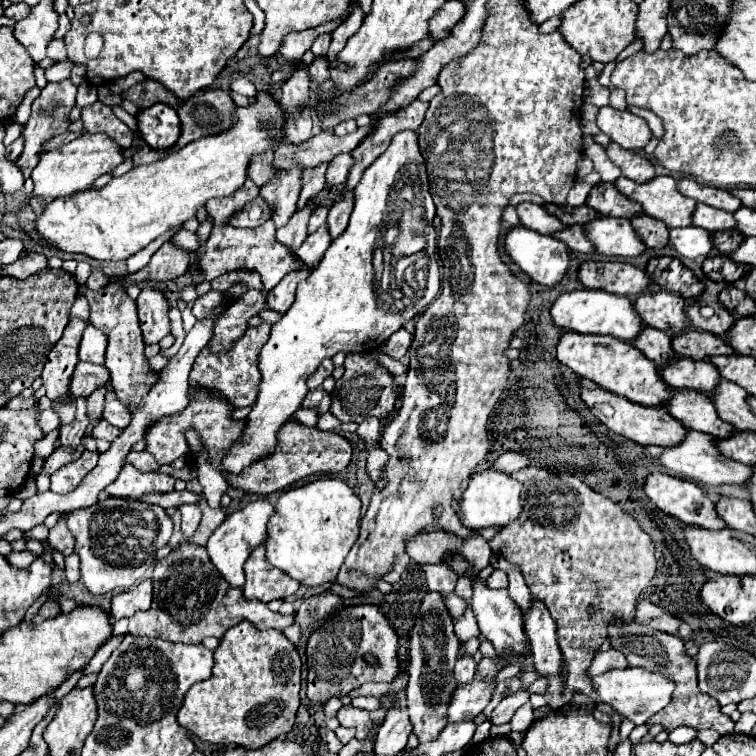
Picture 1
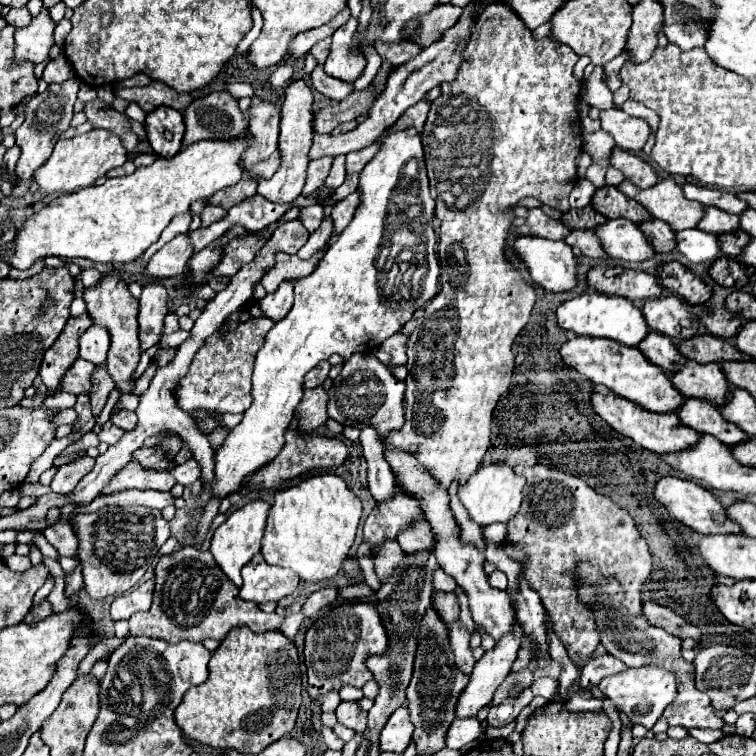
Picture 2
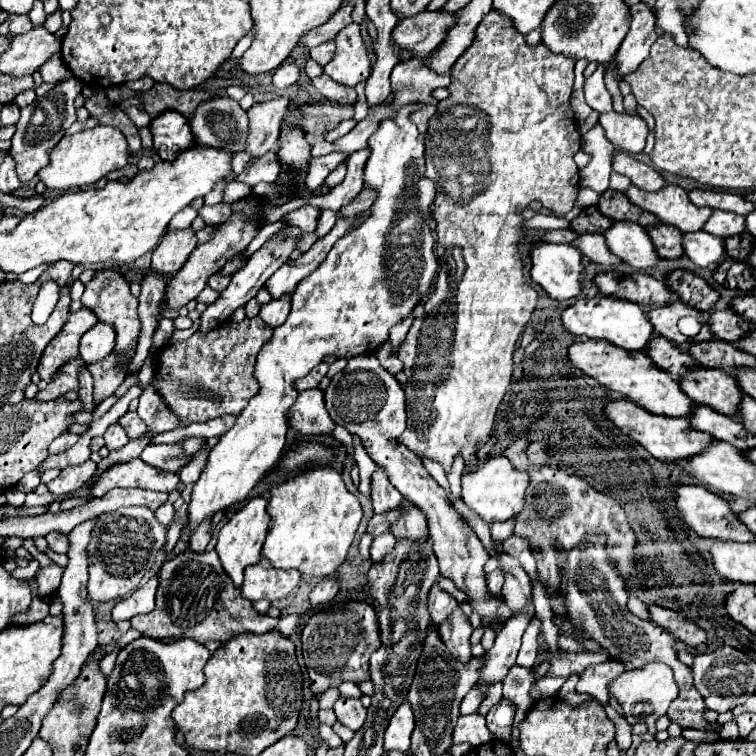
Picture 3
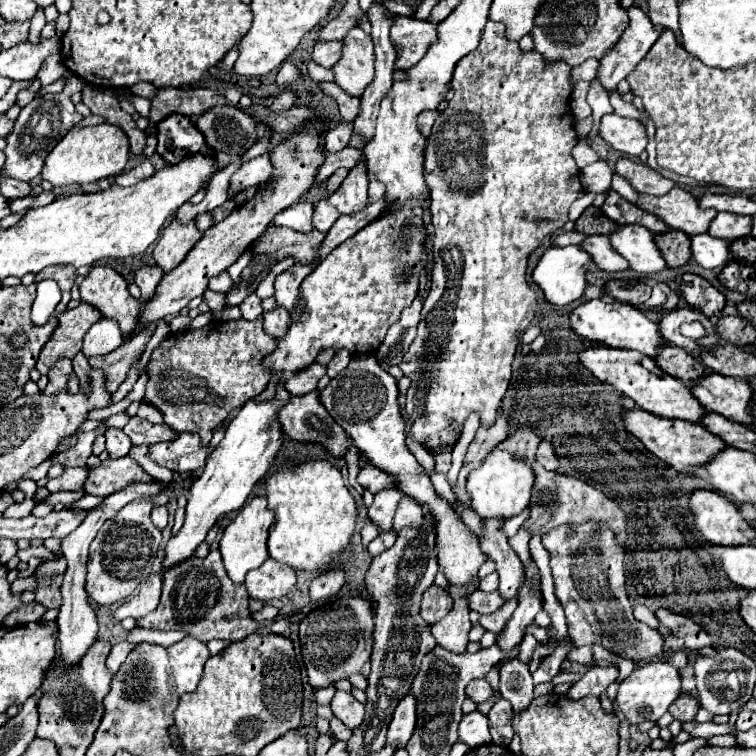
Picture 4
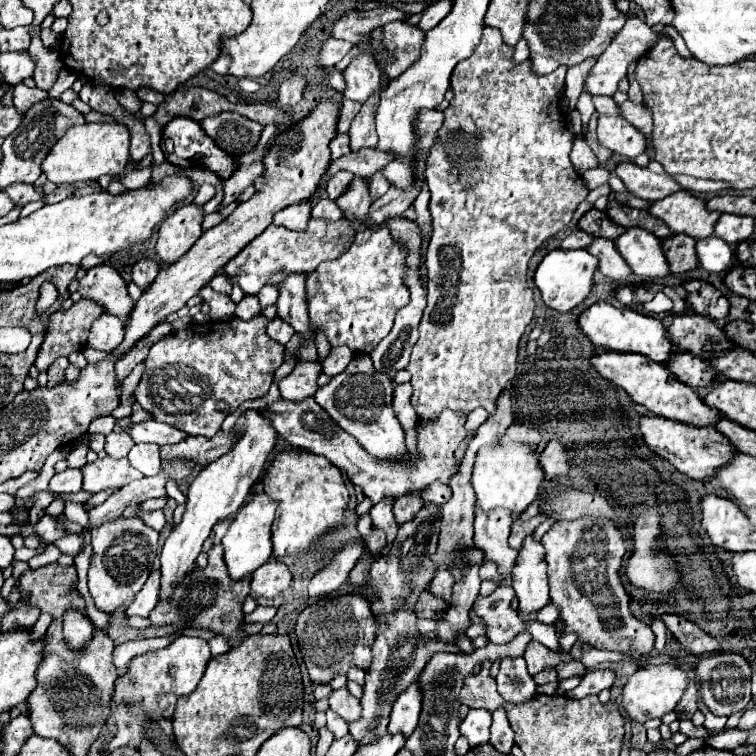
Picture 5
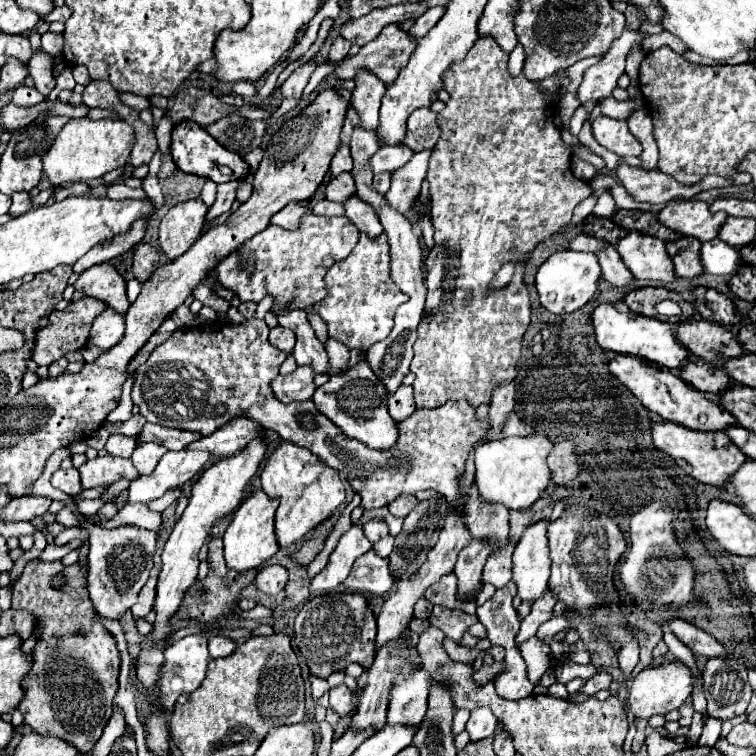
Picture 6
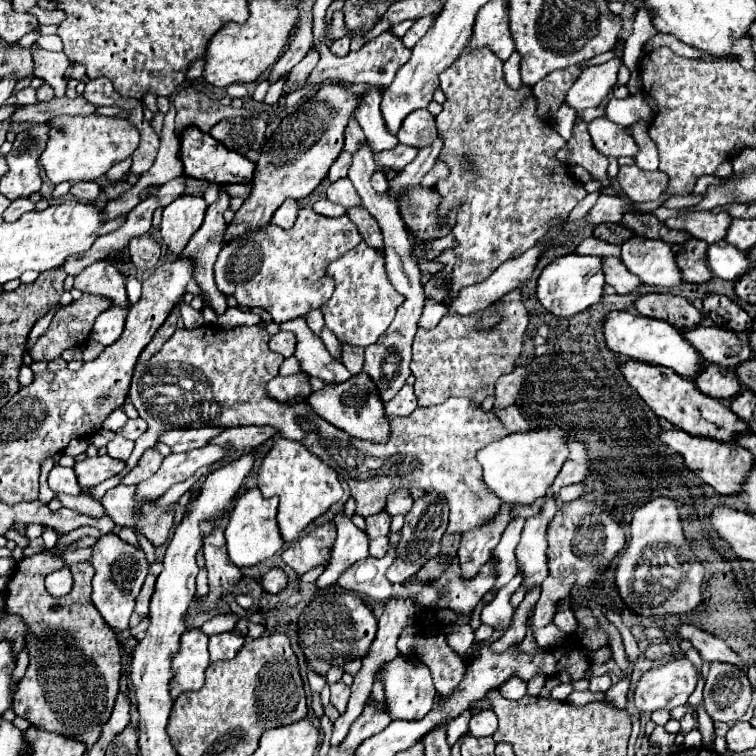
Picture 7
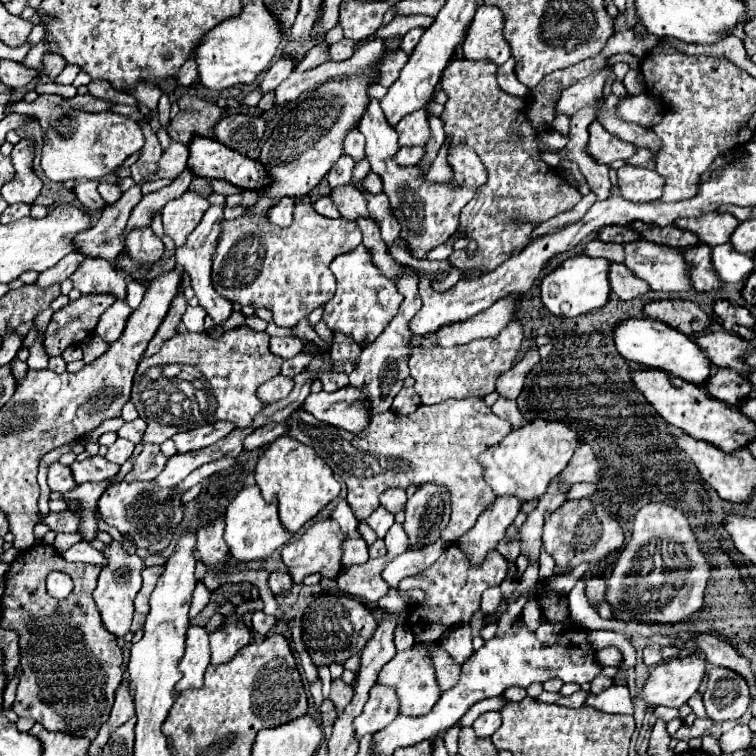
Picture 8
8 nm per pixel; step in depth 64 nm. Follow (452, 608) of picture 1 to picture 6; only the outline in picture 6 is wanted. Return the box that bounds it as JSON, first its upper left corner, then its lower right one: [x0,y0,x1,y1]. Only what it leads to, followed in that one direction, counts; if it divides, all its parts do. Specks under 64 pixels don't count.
[414,596,434,620]

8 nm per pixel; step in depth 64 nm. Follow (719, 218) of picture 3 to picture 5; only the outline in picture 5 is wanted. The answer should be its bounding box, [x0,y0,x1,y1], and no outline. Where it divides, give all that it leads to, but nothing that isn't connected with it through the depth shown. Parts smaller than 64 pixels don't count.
[714,214,754,246]

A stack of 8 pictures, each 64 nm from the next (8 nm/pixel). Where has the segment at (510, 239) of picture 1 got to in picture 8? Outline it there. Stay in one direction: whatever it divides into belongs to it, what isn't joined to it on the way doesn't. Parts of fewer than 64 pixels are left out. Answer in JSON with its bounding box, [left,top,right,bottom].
[540,256,610,316]

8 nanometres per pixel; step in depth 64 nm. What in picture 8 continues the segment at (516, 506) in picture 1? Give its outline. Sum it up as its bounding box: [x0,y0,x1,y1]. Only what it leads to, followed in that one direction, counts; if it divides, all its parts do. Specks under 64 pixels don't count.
[480,420,580,502]

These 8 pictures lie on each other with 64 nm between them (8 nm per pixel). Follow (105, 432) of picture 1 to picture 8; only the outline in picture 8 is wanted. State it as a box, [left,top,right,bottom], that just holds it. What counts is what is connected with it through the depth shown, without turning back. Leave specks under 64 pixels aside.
[106,438,134,464]

